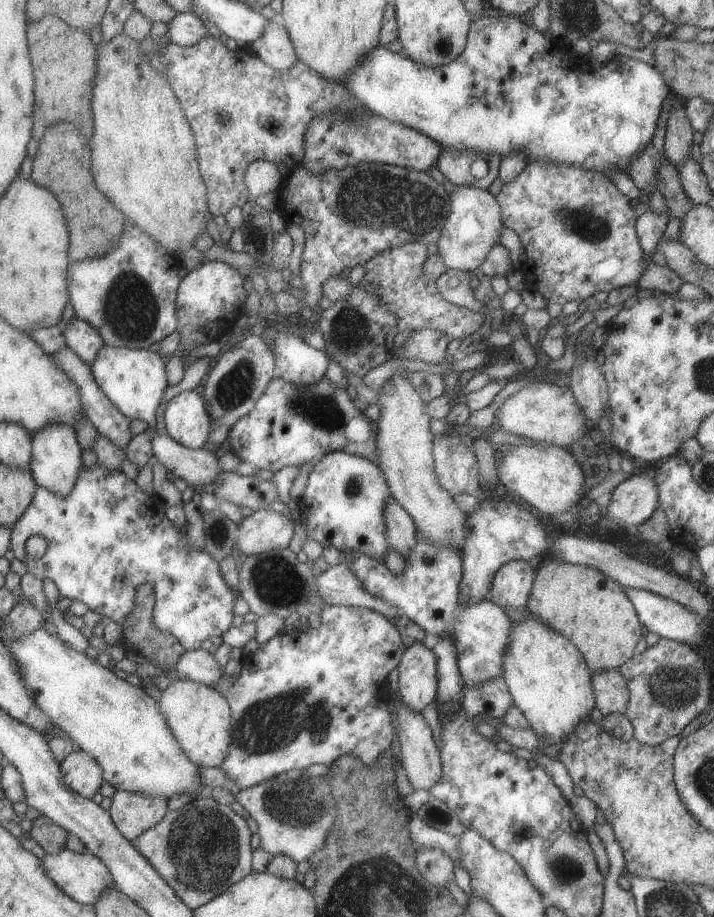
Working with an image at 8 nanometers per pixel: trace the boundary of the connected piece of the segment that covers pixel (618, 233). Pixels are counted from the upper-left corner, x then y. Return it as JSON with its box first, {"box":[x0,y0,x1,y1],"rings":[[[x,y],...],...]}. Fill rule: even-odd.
{"box":[494,161,650,307],"rings":[[[541,161],[528,162],[525,168],[517,175],[517,178],[511,180],[509,184],[502,183],[500,190],[494,198],[501,210],[501,222],[503,222],[505,227],[515,232],[523,247],[524,256],[519,270],[522,271],[524,275],[527,288],[530,291],[541,294],[549,304],[558,304],[562,307],[563,304],[572,300],[577,303],[581,302],[581,300],[589,298],[589,296],[592,296],[595,292],[603,291],[607,293],[612,288],[624,288],[624,286],[635,287],[639,276],[641,276],[643,270],[647,268],[647,264],[649,264],[650,260],[645,258],[645,254],[643,254],[643,250],[641,250],[639,240],[635,234],[635,214],[633,214],[633,210],[629,207],[627,197],[625,197],[606,176],[597,174],[597,172],[583,170],[583,168],[579,168],[579,166],[569,166],[569,164],[551,164],[551,162],[545,164],[545,162]]]}

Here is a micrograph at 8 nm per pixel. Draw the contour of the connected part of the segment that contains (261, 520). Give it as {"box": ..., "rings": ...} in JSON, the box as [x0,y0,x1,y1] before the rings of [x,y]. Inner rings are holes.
{"box":[236,509,295,556],"rings":[[[269,509],[253,511],[238,522],[236,548],[243,556],[287,547],[295,522],[291,517]]]}

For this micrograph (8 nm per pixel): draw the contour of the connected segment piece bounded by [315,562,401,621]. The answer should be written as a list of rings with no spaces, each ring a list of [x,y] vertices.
[[[343,562],[329,566],[325,572],[315,576],[315,584],[319,598],[323,598],[327,605],[367,608],[390,621],[401,616],[399,610],[393,608],[389,602],[383,602],[381,598],[365,592],[361,582],[353,576],[353,572]]]

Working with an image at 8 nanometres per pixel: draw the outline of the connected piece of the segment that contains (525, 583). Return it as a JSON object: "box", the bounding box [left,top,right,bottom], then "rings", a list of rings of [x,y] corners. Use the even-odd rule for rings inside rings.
{"box":[488,561,535,609],"rings":[[[528,561],[506,562],[495,572],[488,591],[488,601],[495,606],[518,609],[526,608],[529,592],[535,576]]]}

